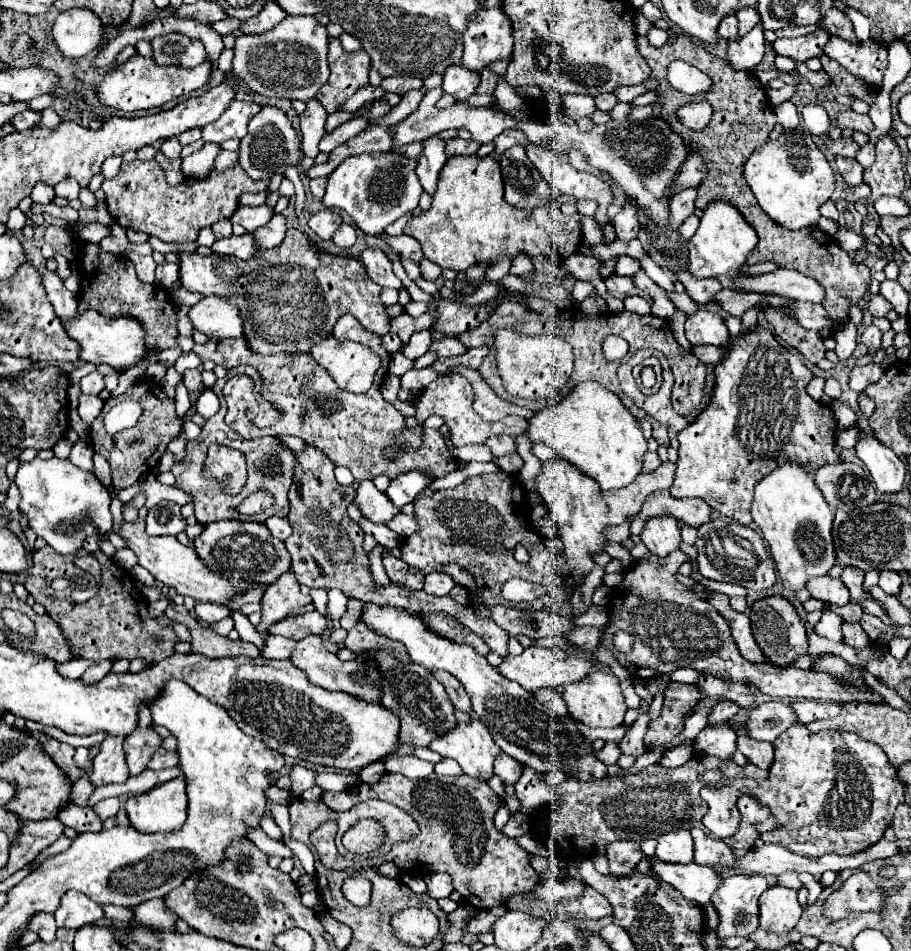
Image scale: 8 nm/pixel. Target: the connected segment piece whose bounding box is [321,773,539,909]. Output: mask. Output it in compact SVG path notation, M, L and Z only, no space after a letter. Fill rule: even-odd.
M385 773L377 785L355 785L349 787L341 793L331 793L325 791L323 793L323 803L336 812L349 811L351 807L355 807L359 801L365 799L381 799L381 801L389 801L393 805L397 805L399 809L403 809L405 813L409 813L417 827L419 833L409 839L409 841L399 841L391 847L389 853L379 857L369 858L368 866L378 867L383 861L391 861L401 869L415 869L415 867L429 867L431 863L437 865L437 871L449 873L453 877L453 885L455 889L463 895L465 903L475 907L475 909L491 909L491 907L499 907L503 905L511 895L527 891L529 887L535 887L539 883L539 875L535 873L535 869L529 863L529 853L517 843L517 839L509 839L503 833L499 833L493 825L493 815L499 809L499 797L497 793L481 779L473 779L473 777L443 777L437 773L431 773L423 779L407 779L403 775L395 775L395 773Z

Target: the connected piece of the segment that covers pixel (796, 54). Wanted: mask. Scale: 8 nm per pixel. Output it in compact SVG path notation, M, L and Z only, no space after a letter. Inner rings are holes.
M817 29L805 37L797 37L797 39L777 39L773 43L775 55L783 55L783 57L791 57L793 61L805 63L811 57L821 57L823 55L823 47L829 39L829 33L825 29Z

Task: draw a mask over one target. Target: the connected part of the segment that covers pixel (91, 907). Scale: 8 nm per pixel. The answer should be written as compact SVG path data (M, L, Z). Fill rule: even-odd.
M69 891L61 899L59 909L55 911L57 927L67 927L67 929L81 929L83 925L93 923L101 917L103 917L103 907L77 891Z

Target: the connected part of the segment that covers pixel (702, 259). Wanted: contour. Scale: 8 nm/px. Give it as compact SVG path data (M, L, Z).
M713 199L703 209L699 229L695 231L695 235L687 243L689 273L697 279L719 277L727 271L735 273L741 269L741 265L745 265L745 259L755 249L757 241L759 239L755 235L755 229L745 221L745 217L739 213L737 207L727 203L727 199Z

